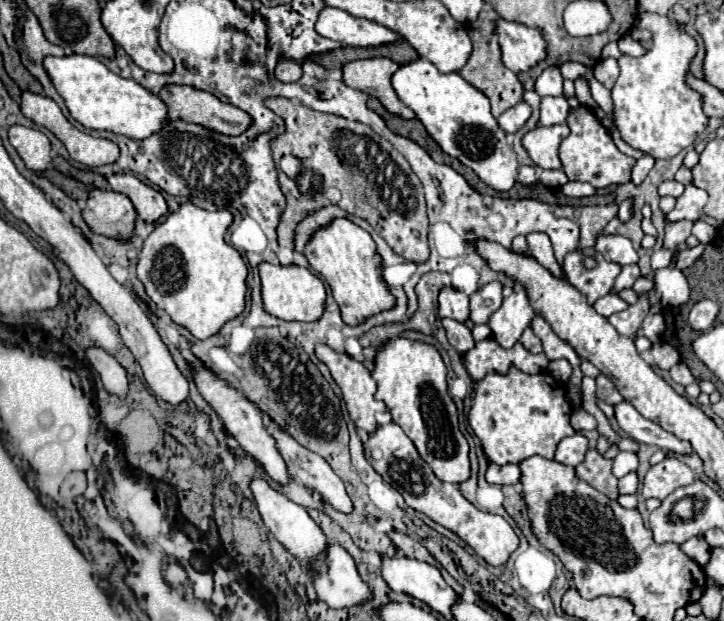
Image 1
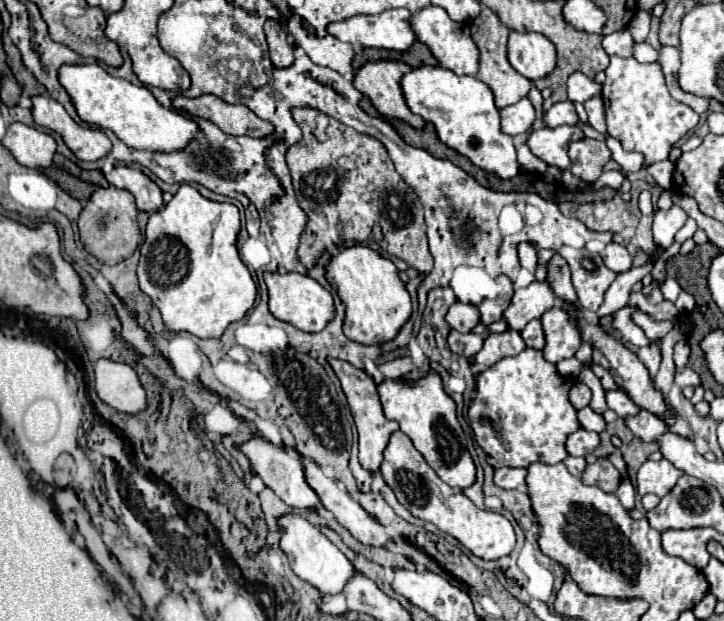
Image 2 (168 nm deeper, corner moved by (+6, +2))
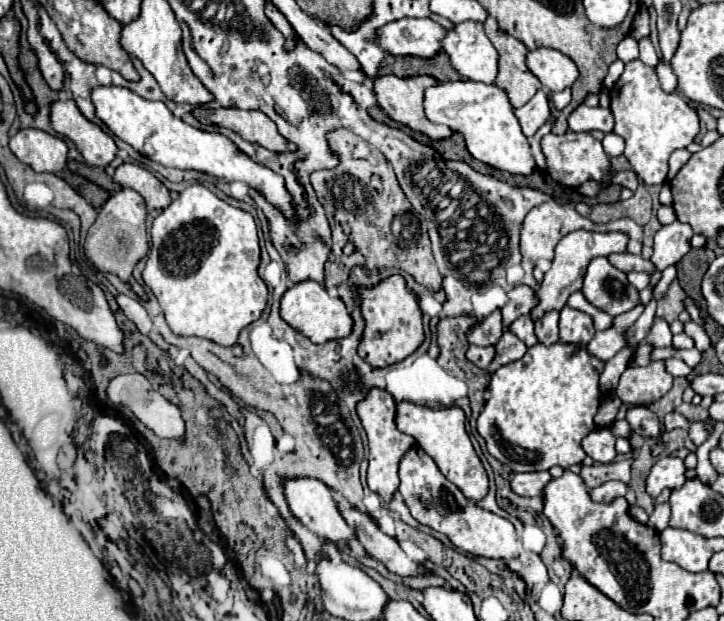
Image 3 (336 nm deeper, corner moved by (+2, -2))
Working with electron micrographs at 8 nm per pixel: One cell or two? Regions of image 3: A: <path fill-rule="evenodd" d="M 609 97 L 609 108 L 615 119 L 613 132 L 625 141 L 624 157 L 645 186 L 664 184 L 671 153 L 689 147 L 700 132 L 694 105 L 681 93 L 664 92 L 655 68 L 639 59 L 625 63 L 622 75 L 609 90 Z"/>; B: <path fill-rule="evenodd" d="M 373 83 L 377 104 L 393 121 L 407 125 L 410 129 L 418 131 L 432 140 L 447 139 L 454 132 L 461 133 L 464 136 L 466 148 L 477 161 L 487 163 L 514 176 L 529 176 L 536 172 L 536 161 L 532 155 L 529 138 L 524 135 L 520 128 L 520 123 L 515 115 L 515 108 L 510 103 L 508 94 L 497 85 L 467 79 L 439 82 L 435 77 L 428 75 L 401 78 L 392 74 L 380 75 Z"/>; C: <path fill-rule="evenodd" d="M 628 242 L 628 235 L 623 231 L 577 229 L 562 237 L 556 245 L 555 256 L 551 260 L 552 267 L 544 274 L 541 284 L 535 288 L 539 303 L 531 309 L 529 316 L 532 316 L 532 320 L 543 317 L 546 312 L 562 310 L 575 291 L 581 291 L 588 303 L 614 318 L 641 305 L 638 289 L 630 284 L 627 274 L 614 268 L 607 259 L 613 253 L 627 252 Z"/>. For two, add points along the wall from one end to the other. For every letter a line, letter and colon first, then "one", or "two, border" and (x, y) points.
A: one
B: two, border (439, 82), (423, 93), (424, 114), (433, 122), (446, 124), (454, 131)
C: two, border (606, 258), (604, 256), (596, 256), (586, 266), (582, 277), (581, 290)

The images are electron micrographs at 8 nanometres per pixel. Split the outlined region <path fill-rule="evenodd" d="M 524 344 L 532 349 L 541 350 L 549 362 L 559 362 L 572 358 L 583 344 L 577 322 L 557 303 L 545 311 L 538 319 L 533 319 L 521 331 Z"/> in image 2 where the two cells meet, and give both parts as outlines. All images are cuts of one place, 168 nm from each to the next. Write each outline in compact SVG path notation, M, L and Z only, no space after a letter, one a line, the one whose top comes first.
M557 303L552 309L540 316L545 344L542 348L543 357L549 362L559 362L572 358L583 344L577 322Z
M533 319L533 321L526 324L526 328L521 331L521 337L527 347L542 350L545 344L545 335L544 331L542 330L540 319Z

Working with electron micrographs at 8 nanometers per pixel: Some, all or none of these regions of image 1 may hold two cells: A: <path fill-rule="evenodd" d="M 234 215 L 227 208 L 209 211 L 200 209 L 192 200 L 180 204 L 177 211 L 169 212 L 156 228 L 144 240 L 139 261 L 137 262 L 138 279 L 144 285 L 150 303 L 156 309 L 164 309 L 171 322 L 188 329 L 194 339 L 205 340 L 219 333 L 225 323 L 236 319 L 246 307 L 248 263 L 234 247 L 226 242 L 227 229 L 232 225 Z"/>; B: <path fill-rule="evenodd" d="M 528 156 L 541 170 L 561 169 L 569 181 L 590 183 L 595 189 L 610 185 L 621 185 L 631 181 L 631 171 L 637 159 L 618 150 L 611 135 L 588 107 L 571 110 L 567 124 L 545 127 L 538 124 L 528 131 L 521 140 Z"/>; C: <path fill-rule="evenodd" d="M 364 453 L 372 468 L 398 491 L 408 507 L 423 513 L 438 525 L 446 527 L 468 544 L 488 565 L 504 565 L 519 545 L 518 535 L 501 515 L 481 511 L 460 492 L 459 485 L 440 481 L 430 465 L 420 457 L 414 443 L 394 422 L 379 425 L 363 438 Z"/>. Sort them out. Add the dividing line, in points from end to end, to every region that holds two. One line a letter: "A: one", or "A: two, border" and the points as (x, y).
A: one
B: two, border (567, 123), (569, 132), (558, 147), (558, 156), (563, 169)
C: one

